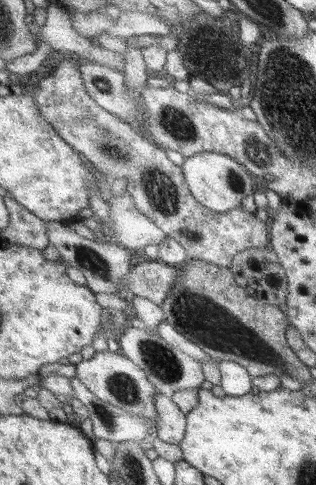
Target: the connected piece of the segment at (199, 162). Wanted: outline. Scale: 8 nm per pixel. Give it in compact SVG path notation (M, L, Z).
M215 151L193 155L181 166L193 197L211 210L226 213L241 207L245 196L253 195L258 189L258 179L237 159Z

